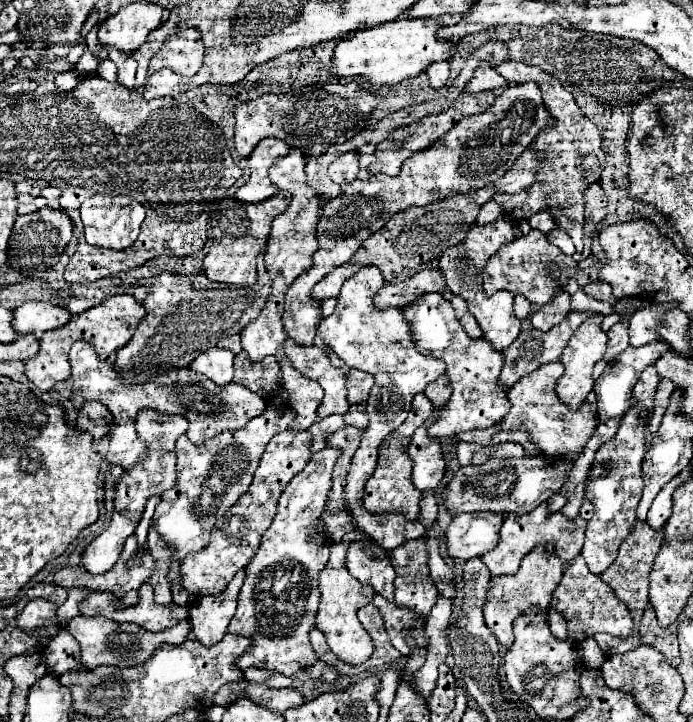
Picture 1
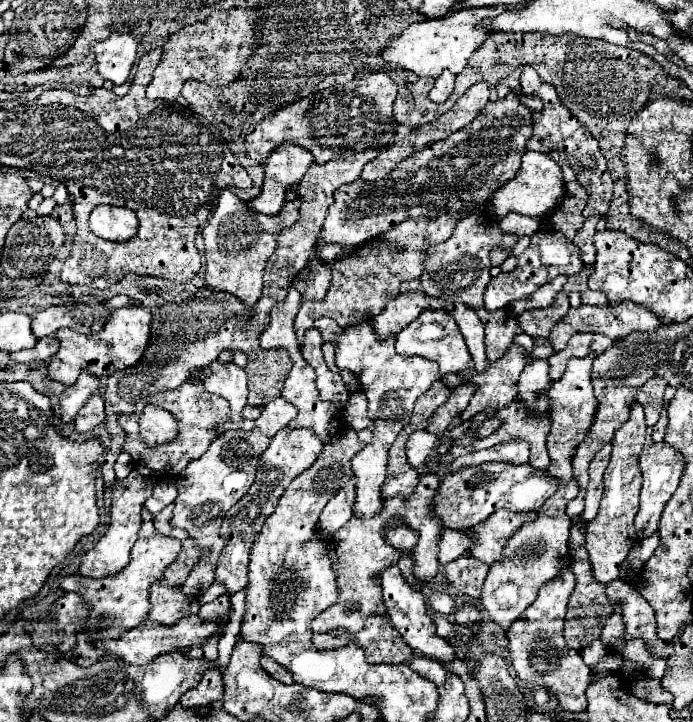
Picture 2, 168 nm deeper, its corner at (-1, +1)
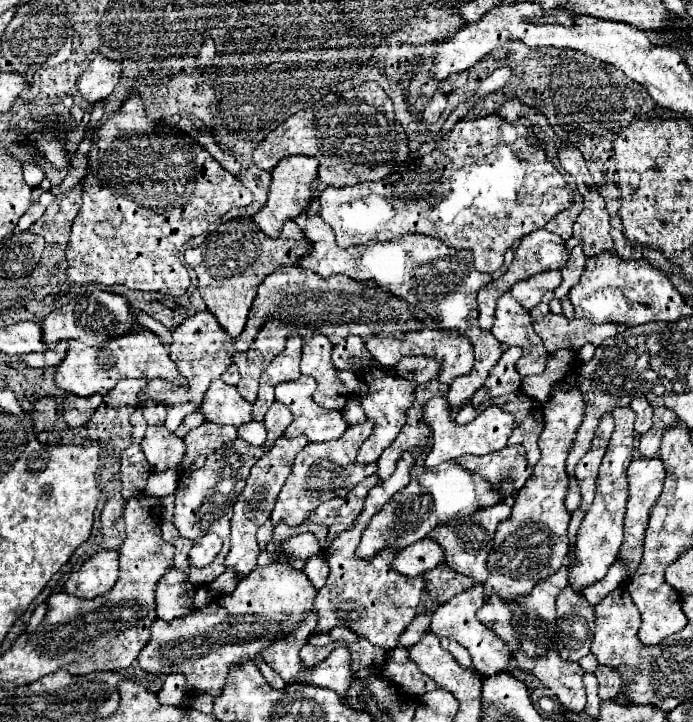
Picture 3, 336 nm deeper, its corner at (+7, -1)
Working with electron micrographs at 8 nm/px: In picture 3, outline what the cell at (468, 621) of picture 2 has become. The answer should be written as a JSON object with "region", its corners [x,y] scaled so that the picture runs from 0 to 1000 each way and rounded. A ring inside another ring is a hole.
{"region":[[[684,809],[681,814],[658,823],[655,828],[649,828],[646,834],[641,834],[629,842],[629,848],[623,850],[620,875],[629,878],[632,884],[652,884],[652,886],[664,889],[678,903],[687,931],[693,931],[698,936],[710,936],[710,934],[719,934],[719,931],[727,931],[727,928],[733,931],[739,900],[710,873],[704,873],[696,861],[687,859],[687,845],[696,837],[698,837],[696,809]]]}

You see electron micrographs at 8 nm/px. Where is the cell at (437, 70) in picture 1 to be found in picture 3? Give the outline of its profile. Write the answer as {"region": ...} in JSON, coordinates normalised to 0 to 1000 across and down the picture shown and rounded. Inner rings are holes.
{"region":[[[629,130],[629,133],[618,141],[615,152],[609,155],[609,166],[612,166],[612,169],[618,169],[618,172],[626,172],[626,169],[638,161],[641,150],[644,150],[644,133]]]}

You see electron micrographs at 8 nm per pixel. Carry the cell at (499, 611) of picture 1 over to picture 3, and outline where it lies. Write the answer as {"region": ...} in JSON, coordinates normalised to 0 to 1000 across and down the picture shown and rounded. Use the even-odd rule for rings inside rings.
{"region":[[[802,543],[797,557],[785,562],[785,598],[779,604],[779,637],[771,645],[771,659],[756,679],[747,681],[733,720],[722,723],[713,742],[710,765],[704,767],[704,803],[698,823],[722,823],[727,831],[739,831],[750,823],[762,823],[779,801],[791,801],[814,784],[814,773],[823,762],[820,723],[823,712],[814,701],[820,681],[817,632],[831,604],[831,593],[843,576],[843,554],[837,543]]]}

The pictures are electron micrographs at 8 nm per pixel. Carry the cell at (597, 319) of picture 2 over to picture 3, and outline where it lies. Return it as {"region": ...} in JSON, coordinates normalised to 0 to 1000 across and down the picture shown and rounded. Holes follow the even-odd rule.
{"region":[[[788,435],[779,443],[771,443],[773,463],[785,471],[785,479],[794,490],[808,482],[834,485],[843,476],[866,479],[872,468],[880,468],[892,460],[889,449],[854,449],[851,443],[817,440],[811,435]]]}

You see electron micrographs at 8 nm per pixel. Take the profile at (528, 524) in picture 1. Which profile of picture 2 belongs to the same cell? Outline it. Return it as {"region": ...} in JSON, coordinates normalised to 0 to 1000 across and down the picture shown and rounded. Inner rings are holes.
{"region":[[[716,706],[716,712],[710,712],[710,717],[698,720],[693,729],[684,729],[675,737],[684,737],[690,745],[690,753],[681,756],[678,767],[690,776],[696,776],[698,781],[716,781],[724,778],[724,762],[733,753],[733,748],[745,740],[745,734],[759,726],[768,723],[773,717],[773,709],[762,709],[762,712],[739,712],[733,706]]]}

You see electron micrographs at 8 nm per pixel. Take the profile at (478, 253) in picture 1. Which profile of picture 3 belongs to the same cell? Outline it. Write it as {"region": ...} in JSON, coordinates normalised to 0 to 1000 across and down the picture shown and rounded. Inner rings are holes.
{"region":[[[459,296],[442,305],[439,324],[444,327],[444,332],[450,332],[450,349],[439,355],[439,360],[433,360],[433,368],[447,371],[462,382],[496,380],[508,388],[537,388],[543,396],[612,429],[623,443],[632,446],[638,457],[664,463],[678,471],[684,482],[684,510],[672,521],[661,521],[661,526],[652,526],[644,546],[652,568],[672,560],[681,546],[696,537],[724,485],[722,474],[707,460],[698,460],[690,452],[688,406],[710,388],[710,380],[687,377],[678,349],[646,343],[644,338],[635,338],[635,332],[623,332],[620,327],[606,324],[583,324],[563,335],[537,335],[496,346],[485,341],[482,327],[476,327],[476,313],[465,302],[459,302]]]}

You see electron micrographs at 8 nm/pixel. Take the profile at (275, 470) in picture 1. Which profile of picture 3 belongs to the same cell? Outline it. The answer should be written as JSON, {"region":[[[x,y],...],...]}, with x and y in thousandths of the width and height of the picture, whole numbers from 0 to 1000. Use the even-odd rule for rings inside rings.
{"region":[[[427,604],[421,609],[416,609],[416,607],[398,609],[398,615],[384,626],[384,632],[378,632],[361,651],[355,673],[352,673],[343,695],[338,698],[338,712],[332,720],[332,767],[326,776],[326,784],[346,792],[346,801],[358,798],[369,787],[369,776],[375,767],[375,756],[369,751],[369,737],[390,717],[390,709],[401,690],[401,681],[418,657],[421,637],[442,615],[444,615],[444,609],[439,604]]]}

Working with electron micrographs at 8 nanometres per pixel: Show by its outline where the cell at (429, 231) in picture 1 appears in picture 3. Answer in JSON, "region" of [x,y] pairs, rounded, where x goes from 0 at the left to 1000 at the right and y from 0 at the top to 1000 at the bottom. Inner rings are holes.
{"region":[[[418,465],[413,485],[392,499],[392,504],[384,510],[384,515],[375,521],[375,540],[372,554],[367,557],[367,579],[381,582],[387,565],[395,560],[395,537],[404,529],[430,526],[433,518],[433,488],[436,488],[436,471],[433,465]]]}

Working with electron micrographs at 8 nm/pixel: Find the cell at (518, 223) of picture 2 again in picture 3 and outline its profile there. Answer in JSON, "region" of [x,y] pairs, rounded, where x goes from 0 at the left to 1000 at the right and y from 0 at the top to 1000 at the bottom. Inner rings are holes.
{"region":[[[719,161],[664,166],[620,213],[592,222],[577,241],[545,252],[519,252],[505,260],[470,260],[459,274],[462,299],[479,313],[491,343],[531,338],[537,332],[560,335],[586,321],[600,321],[632,330],[658,346],[678,346],[684,371],[710,380],[727,366],[727,349],[742,332],[785,316],[805,294],[820,291],[828,274],[814,244],[788,219],[785,197],[773,191],[771,183],[762,183],[762,175],[753,169],[756,163],[745,172],[733,172]]]}

